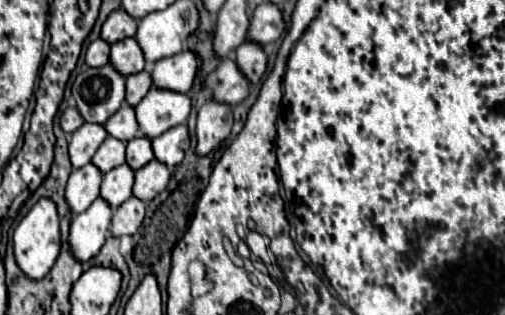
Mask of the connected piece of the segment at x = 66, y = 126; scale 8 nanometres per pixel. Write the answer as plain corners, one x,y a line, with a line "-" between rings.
66,108
60,116
60,128
66,134
72,134
76,128
80,128
84,124
84,120
80,118
80,112
76,108

